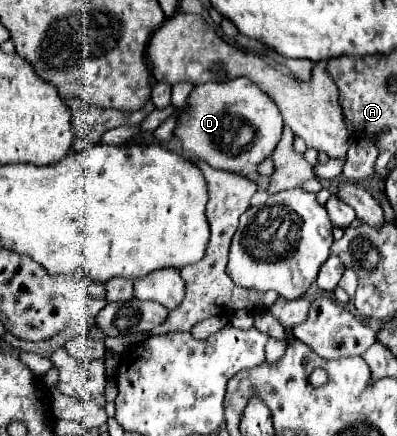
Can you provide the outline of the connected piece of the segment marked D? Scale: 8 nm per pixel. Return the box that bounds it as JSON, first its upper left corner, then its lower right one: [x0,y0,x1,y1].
[174,78,282,172]

